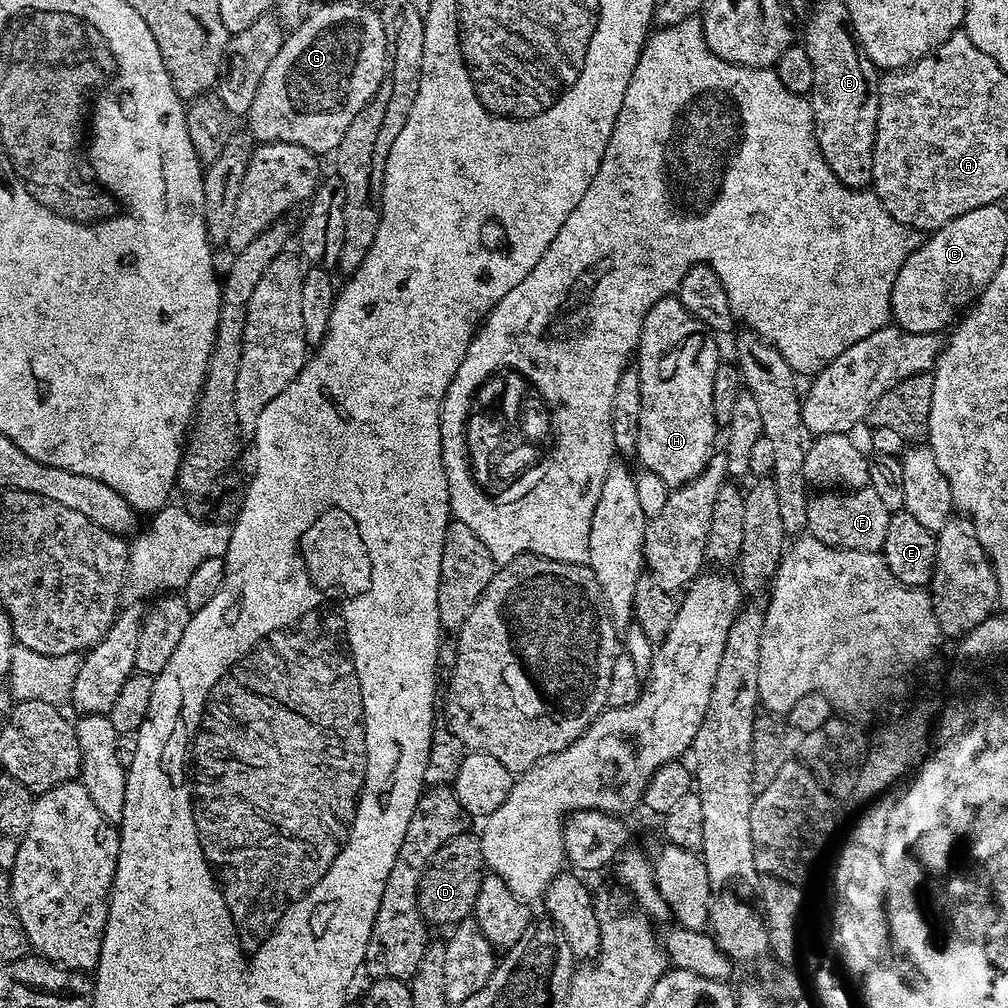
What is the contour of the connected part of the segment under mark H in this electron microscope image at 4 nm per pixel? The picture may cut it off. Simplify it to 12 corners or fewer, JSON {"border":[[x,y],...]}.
{"border":[[675,295],[640,327],[636,456],[670,486],[714,455],[717,337]]}

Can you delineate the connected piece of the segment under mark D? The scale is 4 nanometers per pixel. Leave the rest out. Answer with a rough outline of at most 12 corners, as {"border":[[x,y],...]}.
{"border":[[462,830],[424,867],[416,906],[429,925],[469,919],[486,873]]}

